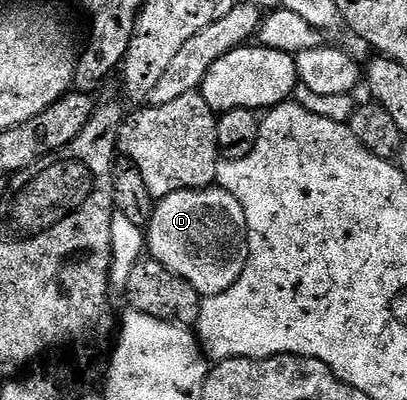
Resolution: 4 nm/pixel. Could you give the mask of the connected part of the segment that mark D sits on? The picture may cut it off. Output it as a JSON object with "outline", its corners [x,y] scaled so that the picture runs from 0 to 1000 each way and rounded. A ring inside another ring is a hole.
{"outline":[[[531,463],[499,478],[420,483],[388,498],[361,570],[361,628],[381,655],[396,655],[420,683],[467,705],[496,743],[548,733],[587,703],[602,660],[612,655],[612,575],[597,513],[587,513],[568,483]]]}

